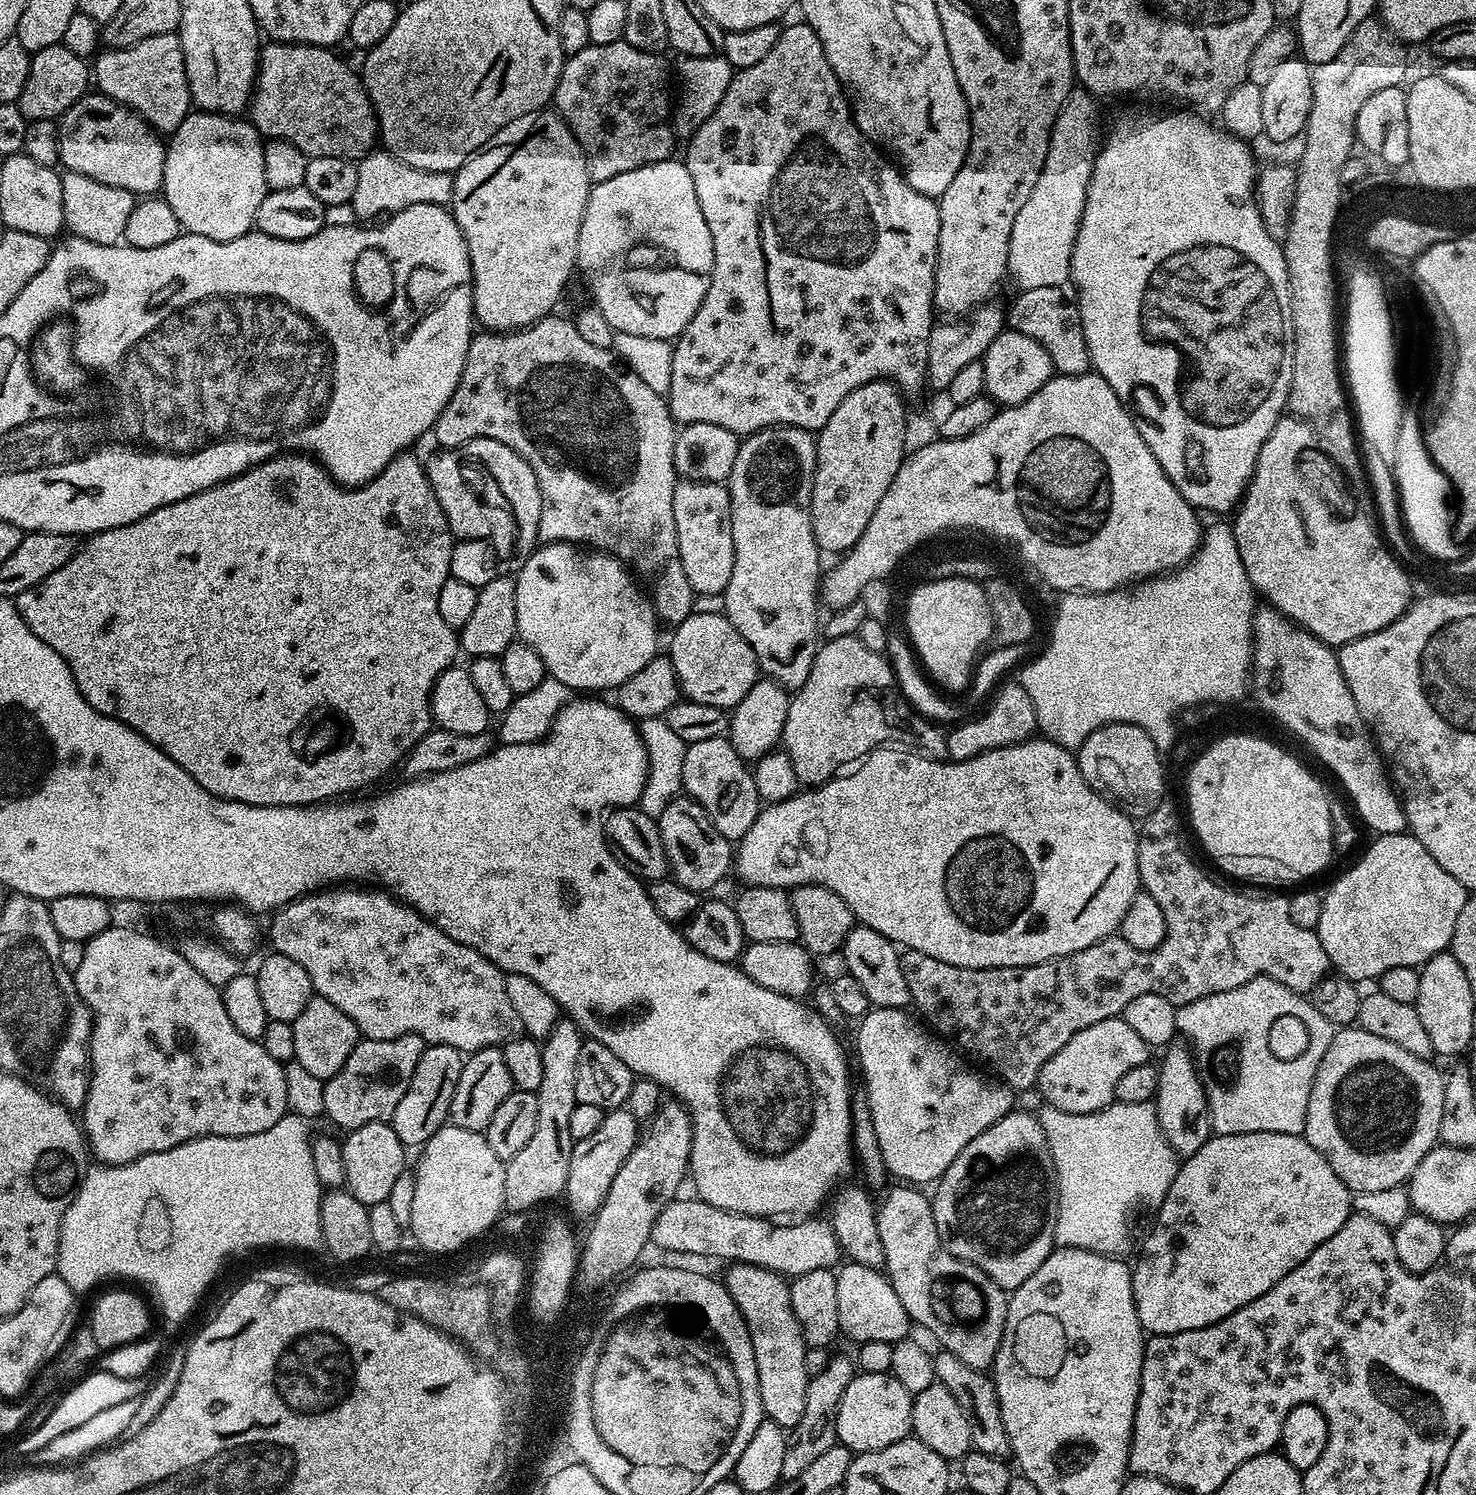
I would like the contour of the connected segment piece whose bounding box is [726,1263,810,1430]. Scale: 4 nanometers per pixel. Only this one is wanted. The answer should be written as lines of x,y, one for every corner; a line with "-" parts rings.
733,1263
729,1268
732,1269
728,1272
728,1280
726,1279
726,1292
731,1296
733,1304
738,1306
740,1318
748,1327
756,1363
754,1382
760,1391
765,1417
776,1422
782,1429
791,1430
798,1426
802,1419
802,1410
806,1410
806,1390
810,1377
806,1370
808,1348
804,1343
802,1326
798,1326
798,1318
794,1318
794,1306
790,1306
789,1281
777,1272
753,1264

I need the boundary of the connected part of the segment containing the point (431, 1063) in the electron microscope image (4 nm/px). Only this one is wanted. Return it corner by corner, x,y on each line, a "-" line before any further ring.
429,1044
425,1047
418,1066
414,1066
414,1078
410,1078
410,1086
406,1086
406,1094
402,1094
402,1102
398,1102
398,1110
394,1110
390,1121
394,1134
398,1134
405,1146
423,1146
439,1128
445,1127
454,1086
458,1086
465,1059
465,1053
454,1046

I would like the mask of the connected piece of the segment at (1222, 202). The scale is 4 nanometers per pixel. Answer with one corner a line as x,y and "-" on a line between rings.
1192,110
1180,111
1184,112
1168,112
1165,116
1136,112
1133,116
1124,116
1109,130
1105,140
1103,137
1094,170
1090,174
1086,206
1070,258
1070,284
1076,287
1075,299
1095,375
1111,386
1114,394
1118,394
1124,407
1131,412
1132,421
1138,426
1138,434
1142,434
1142,442
1150,446
1150,454
1158,458
1158,466
1162,466
1170,482
1178,486
1182,498
1186,498
1193,508
1231,513
1244,497
1266,438
1270,438
1288,408
1296,341
1292,292
1288,289
1288,263
1281,241
1272,235
1260,213
1256,198
1258,163
1248,149
1251,147
1237,136
1221,130
1215,123
1207,124
1203,115

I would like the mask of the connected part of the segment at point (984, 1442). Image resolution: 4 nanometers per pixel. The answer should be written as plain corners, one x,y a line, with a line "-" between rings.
943,1350
937,1351
934,1356
934,1374
937,1381
954,1394
958,1406
966,1410
966,1418
970,1422
970,1438
972,1447
982,1454
1007,1457
1011,1453
1010,1438
1006,1434
1006,1425
1002,1422
1002,1410
998,1402
998,1390
996,1384
987,1371
966,1366
954,1354

